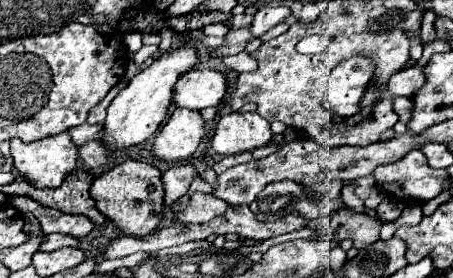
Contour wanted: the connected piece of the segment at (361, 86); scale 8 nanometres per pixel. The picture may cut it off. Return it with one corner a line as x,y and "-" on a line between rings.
351,57
341,61
325,85
323,107
341,119
351,119
371,83
373,61
369,57

